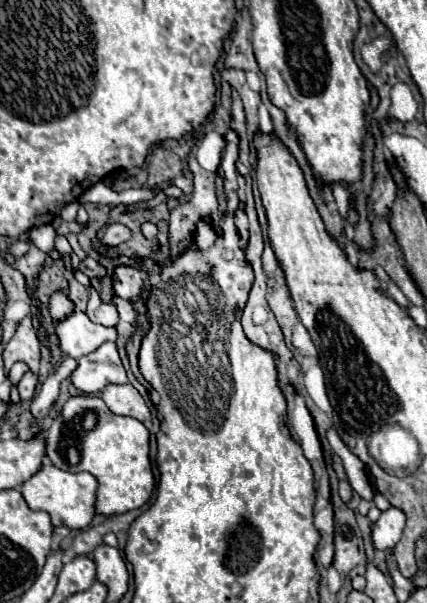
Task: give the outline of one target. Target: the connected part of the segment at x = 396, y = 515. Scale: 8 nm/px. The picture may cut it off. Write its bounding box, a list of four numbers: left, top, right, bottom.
[372,507,406,551]

